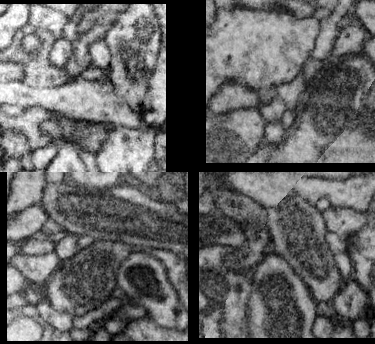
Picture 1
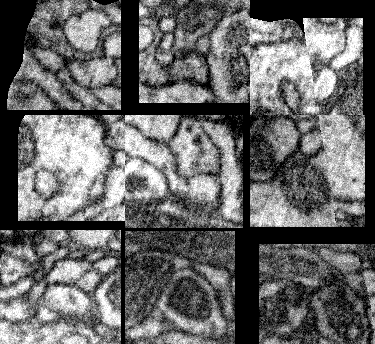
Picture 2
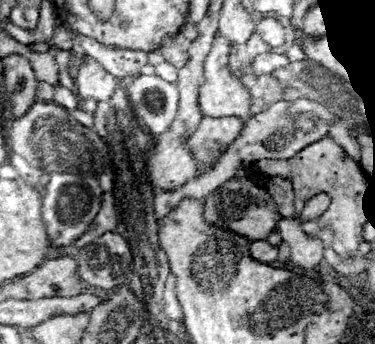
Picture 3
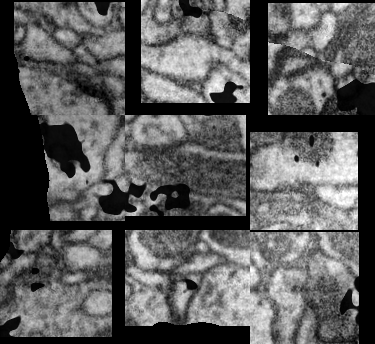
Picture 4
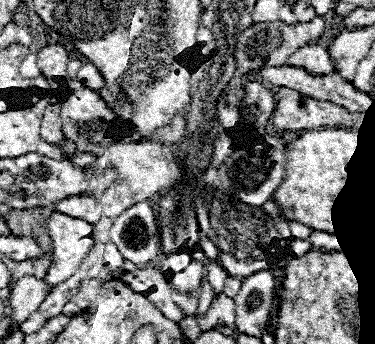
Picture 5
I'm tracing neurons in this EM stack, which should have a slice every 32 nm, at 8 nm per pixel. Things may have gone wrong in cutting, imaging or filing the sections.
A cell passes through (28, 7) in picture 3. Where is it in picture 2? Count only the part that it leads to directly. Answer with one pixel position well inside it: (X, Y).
(12, 270)

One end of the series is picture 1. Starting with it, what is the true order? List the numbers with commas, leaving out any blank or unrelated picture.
1, 4, 2, 3, 5

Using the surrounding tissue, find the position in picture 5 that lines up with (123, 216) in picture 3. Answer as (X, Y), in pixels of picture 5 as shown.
(212, 140)

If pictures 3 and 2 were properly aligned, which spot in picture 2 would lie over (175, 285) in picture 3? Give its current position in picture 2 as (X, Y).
(330, 250)

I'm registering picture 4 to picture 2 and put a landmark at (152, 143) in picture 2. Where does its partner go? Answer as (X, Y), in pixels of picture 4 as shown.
(184, 90)

